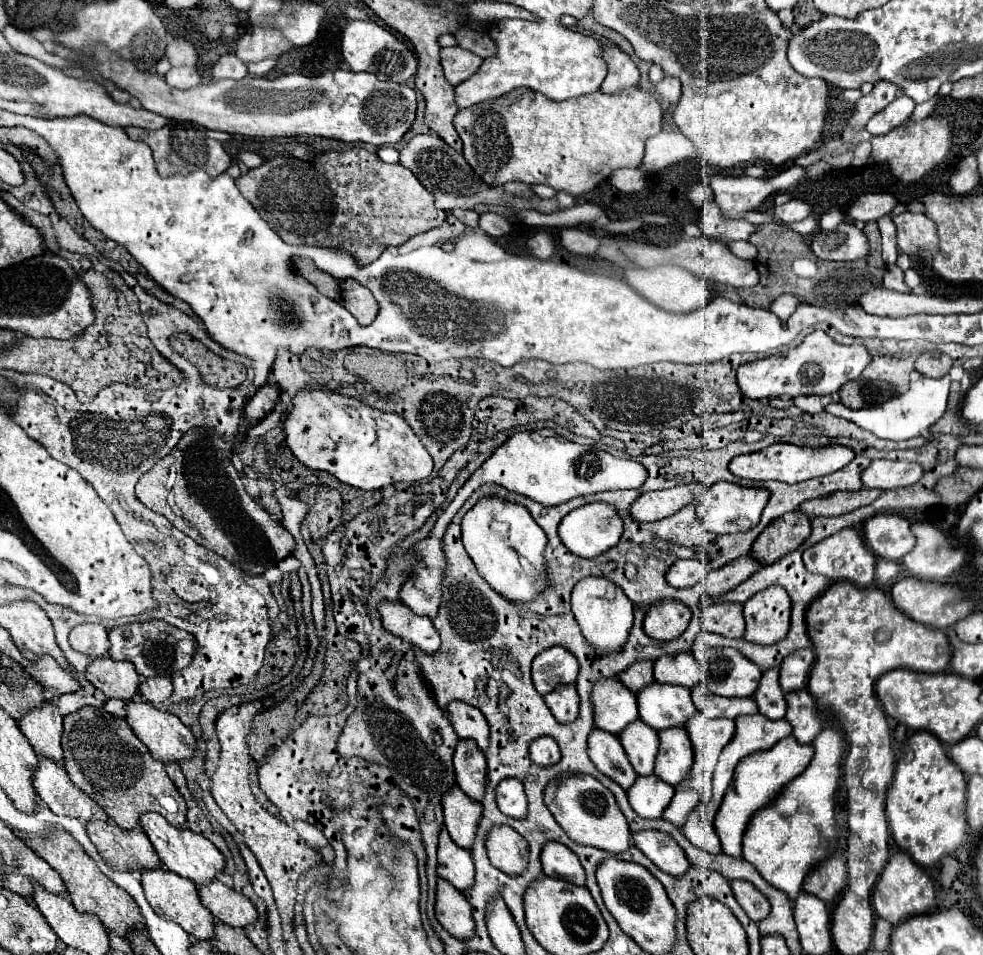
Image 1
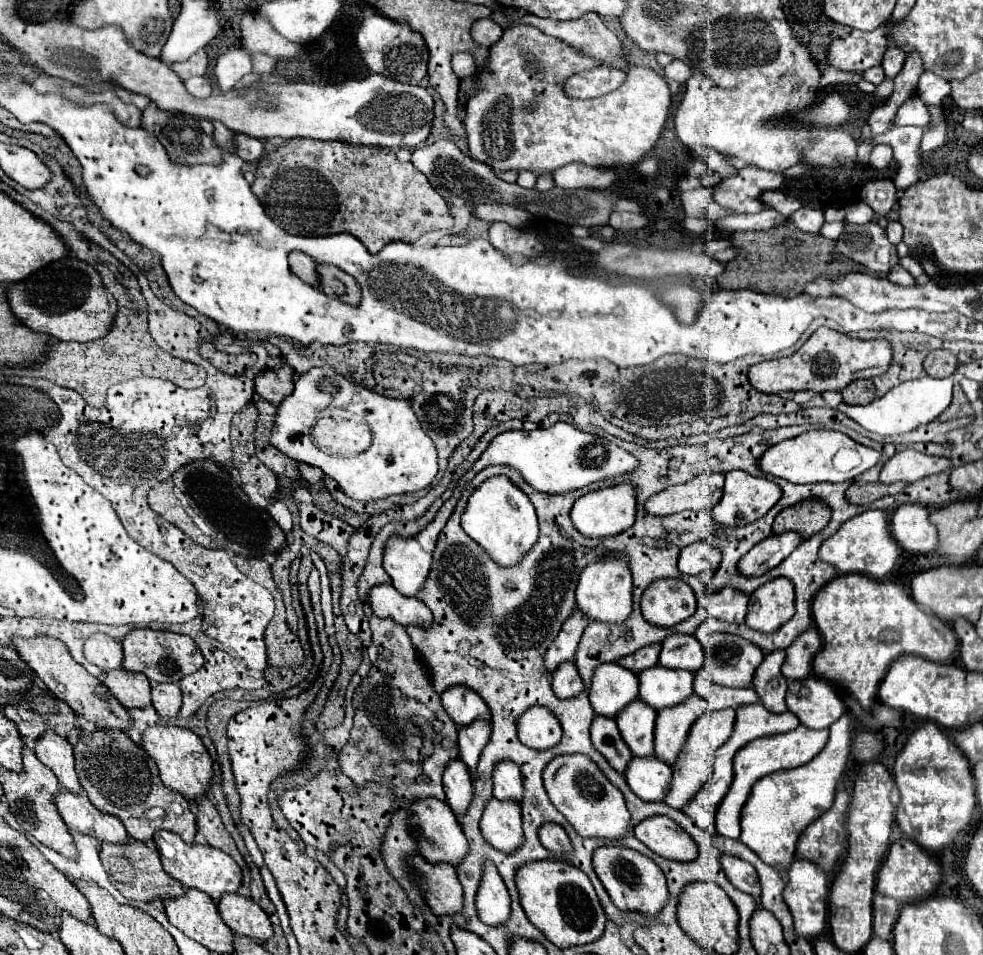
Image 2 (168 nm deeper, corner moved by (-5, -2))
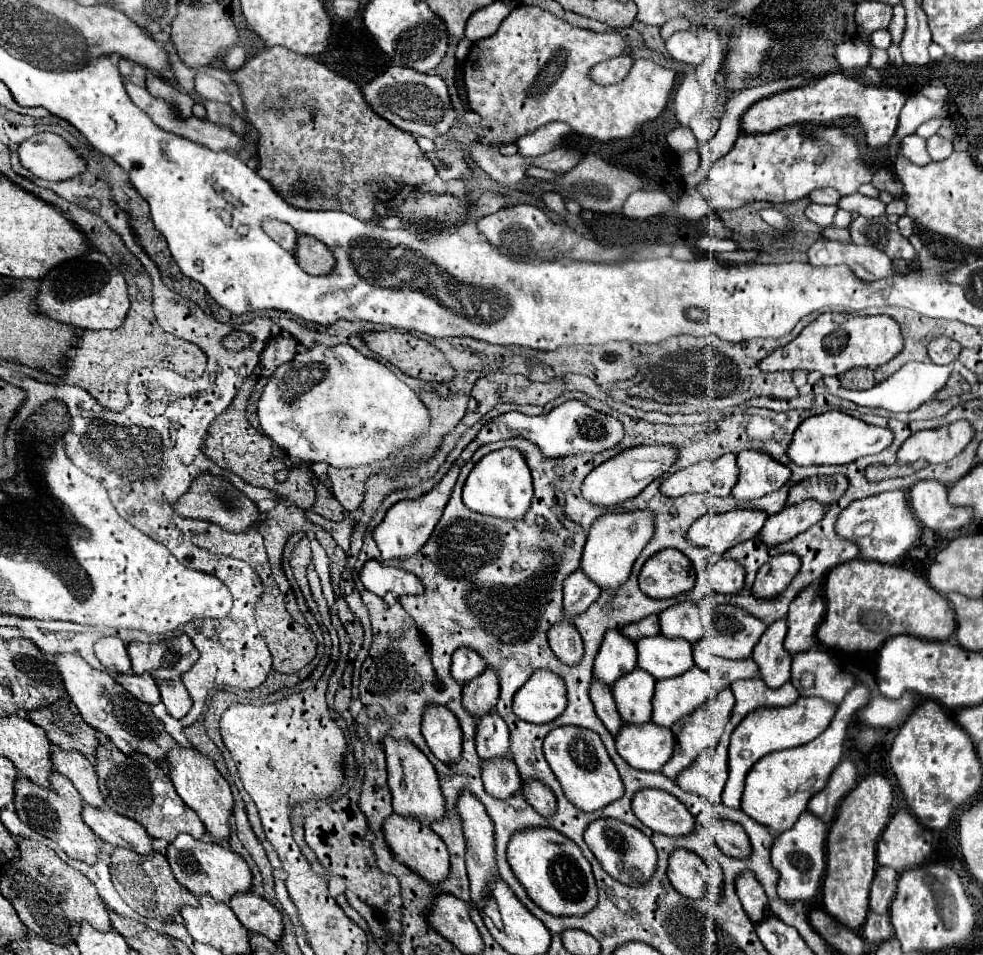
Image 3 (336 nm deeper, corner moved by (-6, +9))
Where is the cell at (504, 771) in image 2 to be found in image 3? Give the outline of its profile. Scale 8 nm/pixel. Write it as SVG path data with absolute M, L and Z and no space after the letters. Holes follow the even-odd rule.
M489 711L477 719L475 745L481 759L509 757L509 729L497 711Z

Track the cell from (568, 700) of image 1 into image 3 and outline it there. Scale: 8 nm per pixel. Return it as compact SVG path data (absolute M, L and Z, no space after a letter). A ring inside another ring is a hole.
M555 623L549 631L549 645L553 649L553 653L567 665L575 665L581 661L583 657L583 641L579 631L575 629L573 623Z

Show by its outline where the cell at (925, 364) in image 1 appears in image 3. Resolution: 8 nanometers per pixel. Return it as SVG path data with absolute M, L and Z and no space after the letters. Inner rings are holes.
M937 337L929 343L929 357L939 365L953 363L959 357L959 353L961 353L961 345L951 337Z

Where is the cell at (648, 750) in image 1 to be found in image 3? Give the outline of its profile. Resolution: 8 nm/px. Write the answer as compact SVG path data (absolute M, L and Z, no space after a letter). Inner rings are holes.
M635 667L631 675L623 675L619 683L615 683L613 697L617 703L617 711L627 723L647 723L651 721L651 699L655 689L655 679L647 675L643 669Z

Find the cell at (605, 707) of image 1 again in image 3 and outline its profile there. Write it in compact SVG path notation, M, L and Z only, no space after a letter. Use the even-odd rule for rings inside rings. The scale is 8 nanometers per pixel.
M619 629L607 631L595 657L593 675L605 685L613 685L621 675L633 671L635 665L637 665L635 643L623 637Z

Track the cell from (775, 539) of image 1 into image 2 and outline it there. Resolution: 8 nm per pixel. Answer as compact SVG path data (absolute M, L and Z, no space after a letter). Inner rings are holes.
M806 500L796 506L784 508L774 518L772 532L774 534L796 532L802 540L806 540L808 536L812 538L814 534L818 534L828 522L830 522L830 508L818 500Z

